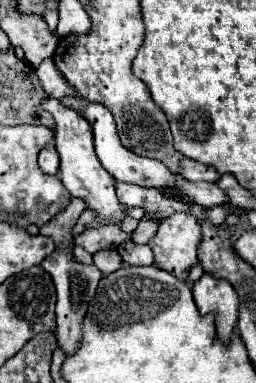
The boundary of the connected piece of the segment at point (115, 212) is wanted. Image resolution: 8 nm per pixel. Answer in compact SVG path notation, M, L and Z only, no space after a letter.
M43 100L41 106L53 114L55 118L55 138L57 138L57 152L61 158L59 164L59 178L63 182L63 186L71 192L71 196L79 196L87 202L87 208L93 208L99 218L115 218L121 220L125 214L133 216L133 218L143 218L143 208L127 208L121 210L119 200L115 196L115 180L113 176L109 176L109 172L105 172L105 168L101 166L101 162L95 156L95 148L93 148L93 132L89 132L89 124L87 120L81 118L81 114L77 114L75 110L63 106L59 100Z

